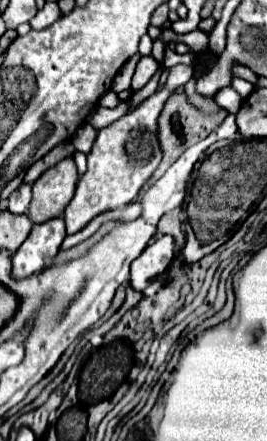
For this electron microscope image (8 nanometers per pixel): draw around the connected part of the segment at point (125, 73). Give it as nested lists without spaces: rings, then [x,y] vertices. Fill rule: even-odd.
[[[139,53],[133,55],[133,57],[121,67],[121,71],[117,73],[117,77],[115,77],[115,81],[113,81],[113,87],[111,87],[115,93],[129,89],[129,85],[131,85],[131,77],[133,77],[133,71],[135,71],[135,65],[137,65],[139,57],[141,57]]]

